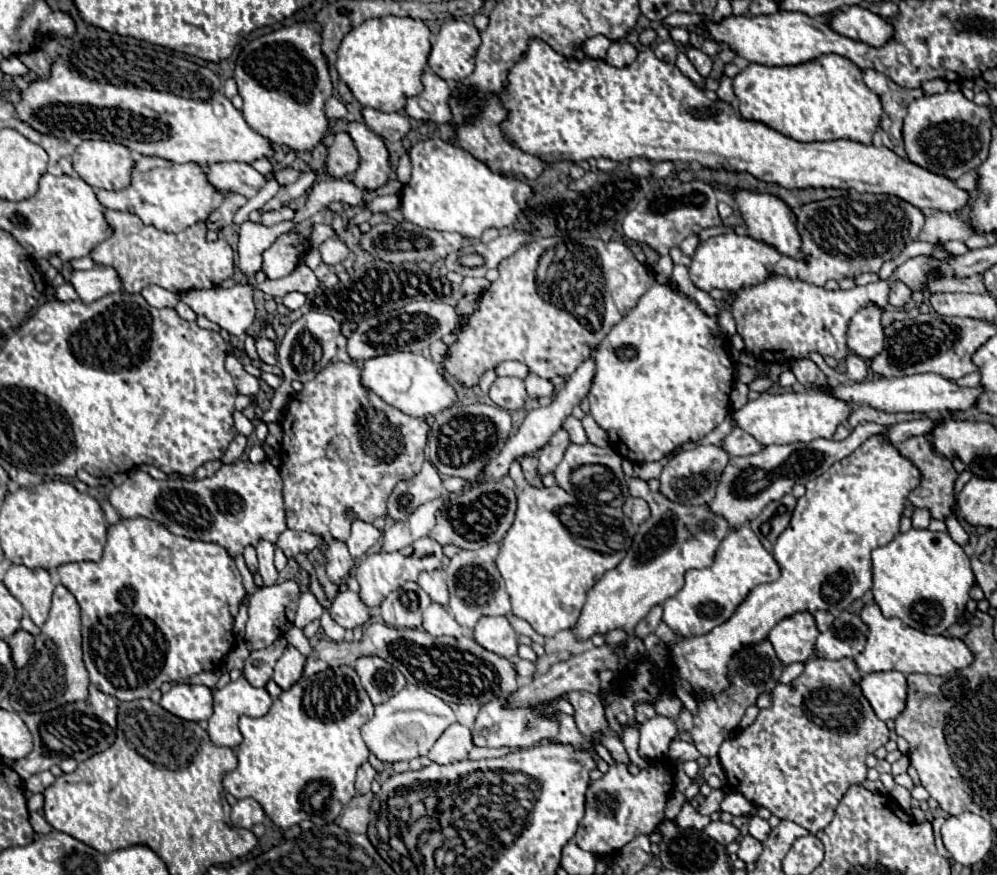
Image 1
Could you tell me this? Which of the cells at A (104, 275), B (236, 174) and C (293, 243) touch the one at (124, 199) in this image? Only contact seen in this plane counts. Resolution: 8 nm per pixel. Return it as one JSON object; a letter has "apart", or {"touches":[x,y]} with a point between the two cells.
{"A":"apart","B":{"touches":[210,181]},"C":"apart"}

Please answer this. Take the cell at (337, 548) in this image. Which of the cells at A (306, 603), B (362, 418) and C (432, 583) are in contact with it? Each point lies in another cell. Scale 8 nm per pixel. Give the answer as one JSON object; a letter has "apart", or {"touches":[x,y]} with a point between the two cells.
{"A":"apart","B":{"touches":[331,540]},"C":"apart"}

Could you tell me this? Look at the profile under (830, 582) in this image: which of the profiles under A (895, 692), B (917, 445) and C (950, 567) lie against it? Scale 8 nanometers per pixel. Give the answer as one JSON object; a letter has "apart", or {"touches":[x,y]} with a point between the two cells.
{"A":"apart","B":{"touches":[915,465]},"C":{"touches":[872,561]}}

